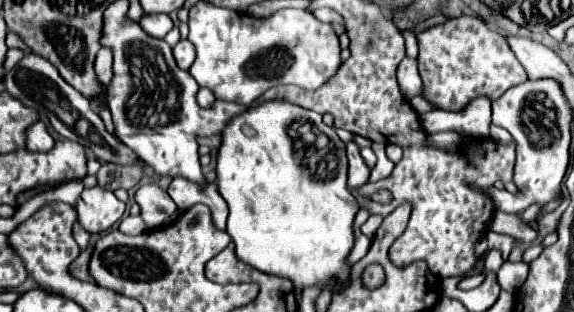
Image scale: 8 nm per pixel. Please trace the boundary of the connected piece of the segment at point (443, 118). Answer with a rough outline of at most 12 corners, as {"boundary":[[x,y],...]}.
{"boundary":[[475,97],[461,111],[421,115],[427,133],[487,137],[491,99]]}

